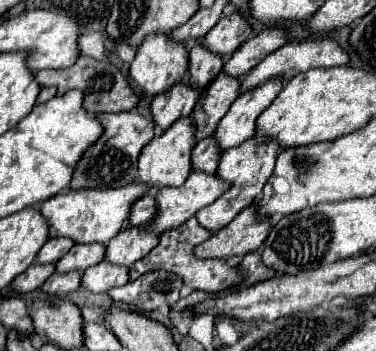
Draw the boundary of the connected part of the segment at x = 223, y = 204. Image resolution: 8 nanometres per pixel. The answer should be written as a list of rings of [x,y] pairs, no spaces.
[[[249,138],[245,140],[241,146],[233,146],[229,150],[223,152],[221,156],[221,164],[217,168],[217,176],[231,182],[233,186],[221,196],[217,198],[213,204],[201,208],[197,212],[197,220],[201,226],[205,226],[211,232],[219,232],[221,228],[225,228],[243,208],[247,208],[257,196],[261,196],[265,182],[269,180],[269,176],[273,174],[273,162],[277,160],[277,146],[273,146],[273,142],[265,142],[265,146],[257,146],[257,138]]]

